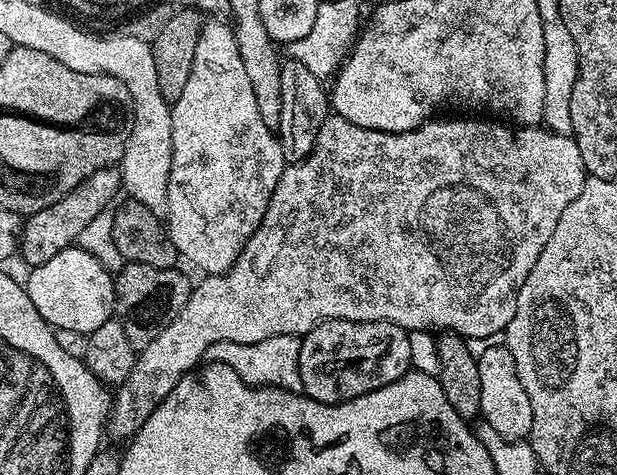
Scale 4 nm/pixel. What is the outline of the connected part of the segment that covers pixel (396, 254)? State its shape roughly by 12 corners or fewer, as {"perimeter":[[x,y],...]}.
{"perimeter":[[329,115],[115,386],[131,439],[214,343],[503,334],[586,180],[492,119]]}

